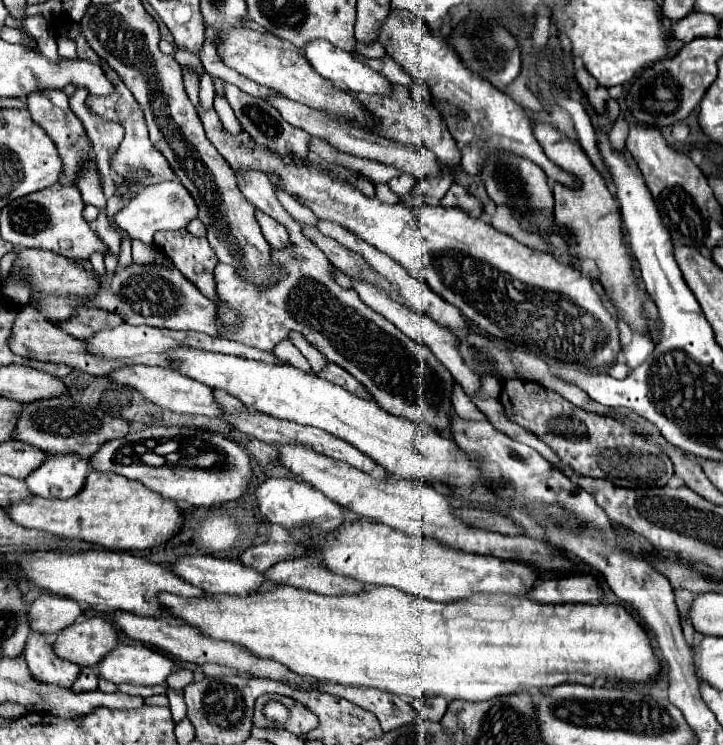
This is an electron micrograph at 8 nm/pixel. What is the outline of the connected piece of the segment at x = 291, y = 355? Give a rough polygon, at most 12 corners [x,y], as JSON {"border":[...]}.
{"border":[[291,342],[275,348],[283,362],[311,372],[309,362]]}

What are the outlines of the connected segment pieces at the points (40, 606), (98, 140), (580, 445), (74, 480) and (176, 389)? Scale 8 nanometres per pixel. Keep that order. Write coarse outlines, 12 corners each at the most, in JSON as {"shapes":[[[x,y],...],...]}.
{"shapes":[[[43,594],[29,608],[33,632],[53,634],[71,626],[79,602]],[[86,88],[69,100],[73,114],[85,126],[93,158],[101,170],[103,194],[111,198],[117,184],[109,160],[123,128],[91,114]],[[537,382],[501,384],[511,422],[579,474],[661,488],[659,446]],[[75,454],[49,456],[25,482],[41,498],[81,492],[89,464]],[[127,366],[111,378],[153,404],[225,418],[213,390],[177,370]]]}

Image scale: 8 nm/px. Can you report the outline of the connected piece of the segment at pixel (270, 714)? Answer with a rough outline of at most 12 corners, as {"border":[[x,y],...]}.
{"border":[[279,702],[265,706],[265,716],[273,722],[285,722],[289,710]]}

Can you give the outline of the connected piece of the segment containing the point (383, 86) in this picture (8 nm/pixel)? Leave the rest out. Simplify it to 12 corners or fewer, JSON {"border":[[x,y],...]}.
{"border":[[327,40],[303,48],[331,82],[391,96],[393,84]]}

